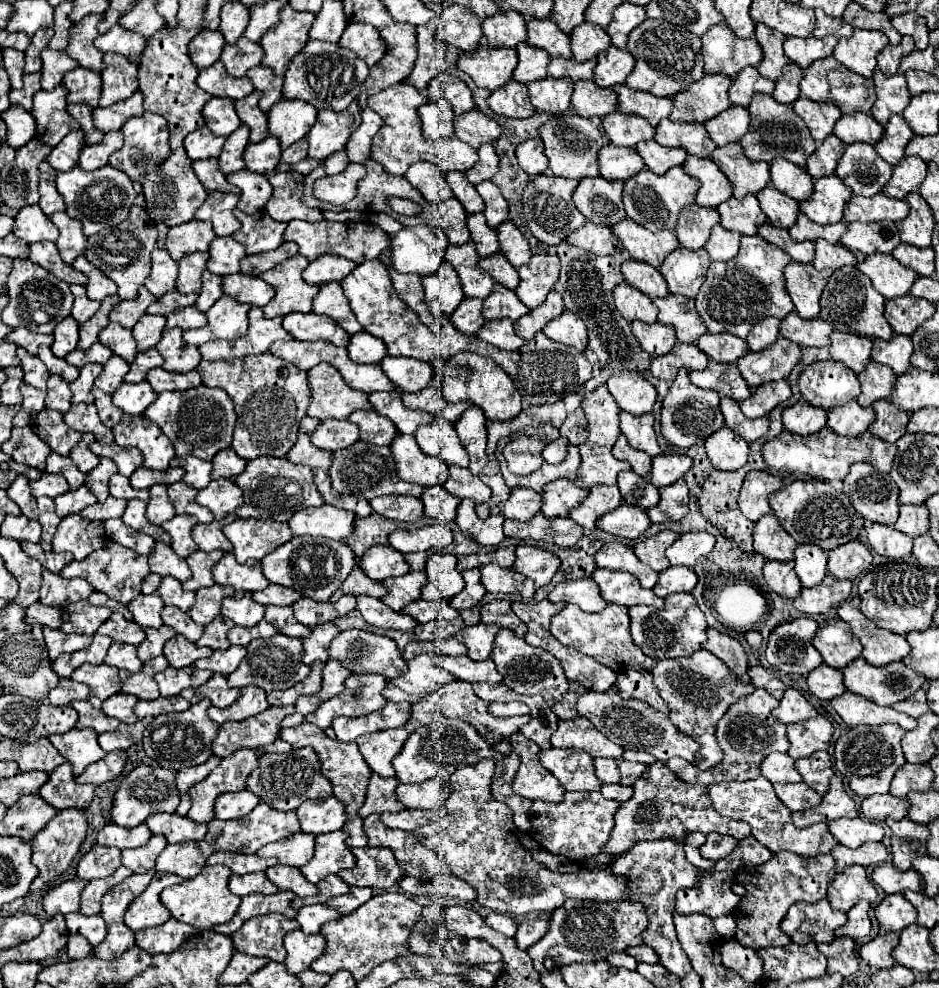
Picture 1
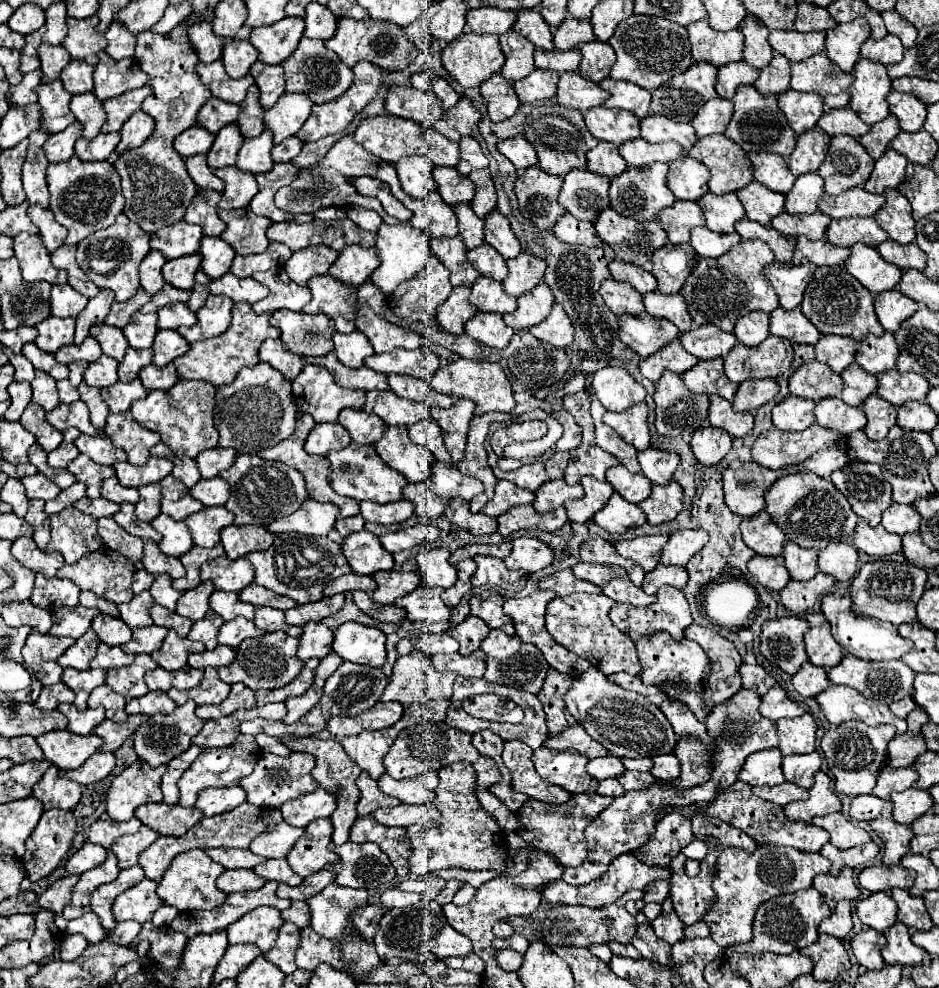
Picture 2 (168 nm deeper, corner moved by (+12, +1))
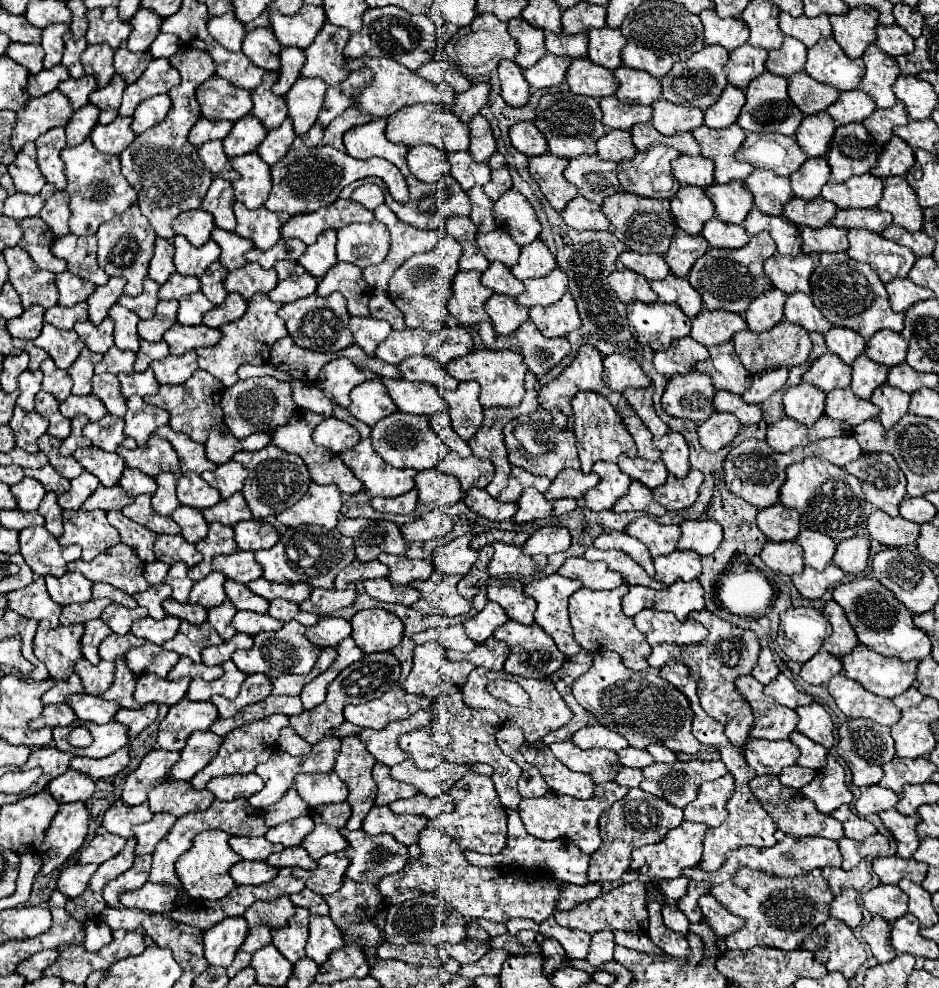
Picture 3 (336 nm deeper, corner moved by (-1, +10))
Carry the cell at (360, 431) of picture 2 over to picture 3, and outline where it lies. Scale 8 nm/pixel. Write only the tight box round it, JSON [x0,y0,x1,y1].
[349,380,397,428]

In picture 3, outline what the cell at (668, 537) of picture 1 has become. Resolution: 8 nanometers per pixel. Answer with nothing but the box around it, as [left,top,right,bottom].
[625,516,681,558]

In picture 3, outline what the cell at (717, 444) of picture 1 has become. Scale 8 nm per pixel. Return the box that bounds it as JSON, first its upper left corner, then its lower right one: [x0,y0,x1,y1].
[699,412,741,452]

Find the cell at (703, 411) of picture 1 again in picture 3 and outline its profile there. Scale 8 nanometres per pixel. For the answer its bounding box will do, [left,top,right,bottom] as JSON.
[661,370,715,420]

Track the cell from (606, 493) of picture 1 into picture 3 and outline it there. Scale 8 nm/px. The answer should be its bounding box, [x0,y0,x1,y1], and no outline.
[583,462,631,510]

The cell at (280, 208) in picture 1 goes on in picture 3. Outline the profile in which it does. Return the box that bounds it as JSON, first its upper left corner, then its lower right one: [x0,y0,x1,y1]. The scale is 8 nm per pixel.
[265,146,407,216]

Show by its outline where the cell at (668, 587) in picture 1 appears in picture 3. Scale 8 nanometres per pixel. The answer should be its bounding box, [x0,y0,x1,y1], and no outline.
[655,550,701,586]

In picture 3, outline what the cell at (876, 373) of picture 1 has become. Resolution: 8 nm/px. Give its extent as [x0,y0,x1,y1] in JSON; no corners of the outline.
[851,354,889,400]

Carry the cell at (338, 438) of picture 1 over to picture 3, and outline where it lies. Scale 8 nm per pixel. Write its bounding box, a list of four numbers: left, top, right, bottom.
[313,416,361,454]

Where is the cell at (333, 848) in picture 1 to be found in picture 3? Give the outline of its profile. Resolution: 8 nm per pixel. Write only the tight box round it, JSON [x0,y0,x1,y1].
[301,802,351,860]

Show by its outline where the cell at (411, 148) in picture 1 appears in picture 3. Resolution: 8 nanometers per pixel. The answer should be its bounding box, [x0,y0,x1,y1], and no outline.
[385,104,469,152]

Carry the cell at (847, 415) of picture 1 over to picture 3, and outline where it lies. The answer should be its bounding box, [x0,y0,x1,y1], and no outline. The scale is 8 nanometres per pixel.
[825,388,879,426]

